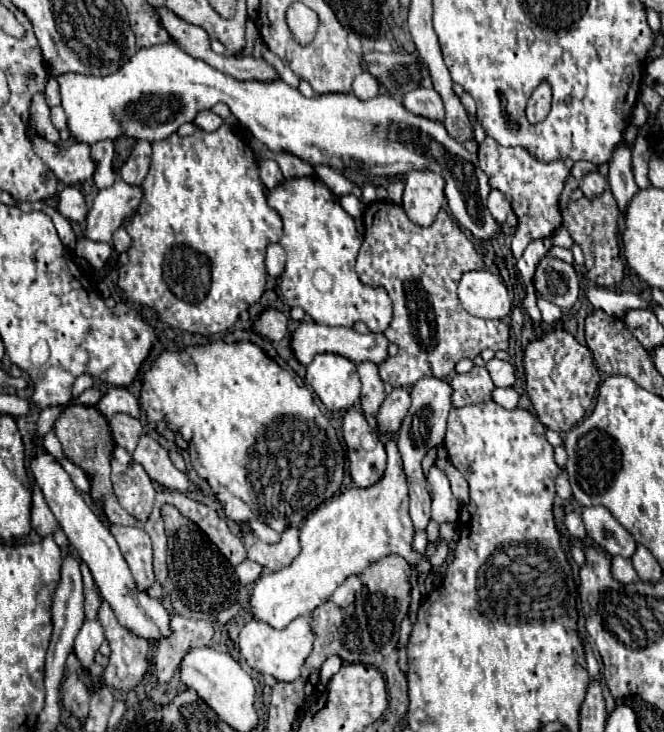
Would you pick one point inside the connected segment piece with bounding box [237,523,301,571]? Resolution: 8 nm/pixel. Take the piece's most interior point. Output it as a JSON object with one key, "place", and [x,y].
{"place":[272,557]}

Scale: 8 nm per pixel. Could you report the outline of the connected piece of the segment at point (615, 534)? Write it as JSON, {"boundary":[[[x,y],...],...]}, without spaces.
{"boundary":[[[603,505],[597,507],[585,507],[583,509],[583,523],[587,529],[587,535],[609,555],[621,555],[629,559],[635,553],[635,539],[629,531],[623,529],[623,525],[611,515],[611,511]]]}

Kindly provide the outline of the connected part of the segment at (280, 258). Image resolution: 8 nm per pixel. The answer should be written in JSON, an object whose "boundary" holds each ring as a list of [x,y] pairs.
{"boundary":[[[269,245],[267,247],[267,257],[265,257],[265,267],[271,277],[279,277],[285,269],[285,251],[279,245]]]}

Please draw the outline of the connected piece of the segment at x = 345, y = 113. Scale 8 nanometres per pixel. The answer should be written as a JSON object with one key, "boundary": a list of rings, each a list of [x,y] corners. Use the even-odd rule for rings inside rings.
{"boundary":[[[161,43],[153,47],[139,49],[129,63],[125,63],[117,73],[107,77],[89,77],[79,73],[65,73],[57,77],[61,87],[63,109],[67,113],[67,123],[71,135],[81,143],[97,143],[103,139],[117,139],[119,135],[131,135],[145,141],[159,141],[177,131],[179,125],[191,121],[201,109],[211,109],[215,103],[229,105],[231,113],[251,131],[253,137],[263,141],[271,151],[289,151],[303,161],[317,165],[325,163],[331,167],[351,167],[369,171],[371,175],[405,175],[413,169],[419,171],[435,171],[445,179],[445,197],[449,203],[451,215],[459,225],[471,231],[475,239],[491,241],[503,235],[503,227],[491,217],[487,209],[487,193],[491,191],[487,185],[487,175],[481,171],[477,163],[477,155],[469,153],[459,141],[455,141],[443,123],[427,121],[419,115],[409,113],[399,101],[389,95],[379,95],[371,101],[361,101],[353,95],[317,95],[315,99],[303,97],[297,89],[289,87],[285,81],[237,81],[233,77],[223,75],[201,59],[185,53],[177,43]],[[401,135],[411,135],[411,141],[403,141]]]}

